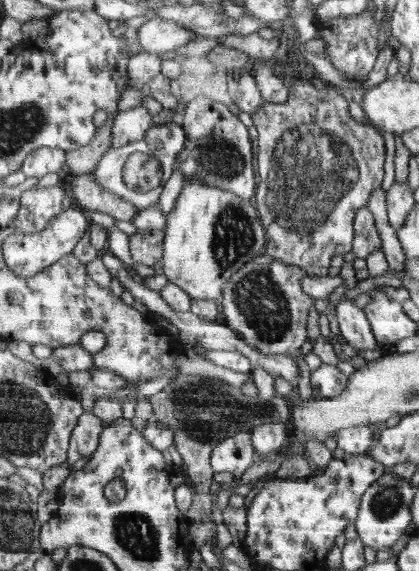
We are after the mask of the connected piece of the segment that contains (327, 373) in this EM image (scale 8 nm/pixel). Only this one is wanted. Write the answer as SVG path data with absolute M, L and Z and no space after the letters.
M323 363L310 375L312 399L328 399L341 394L349 383L349 375L343 374L339 365Z

